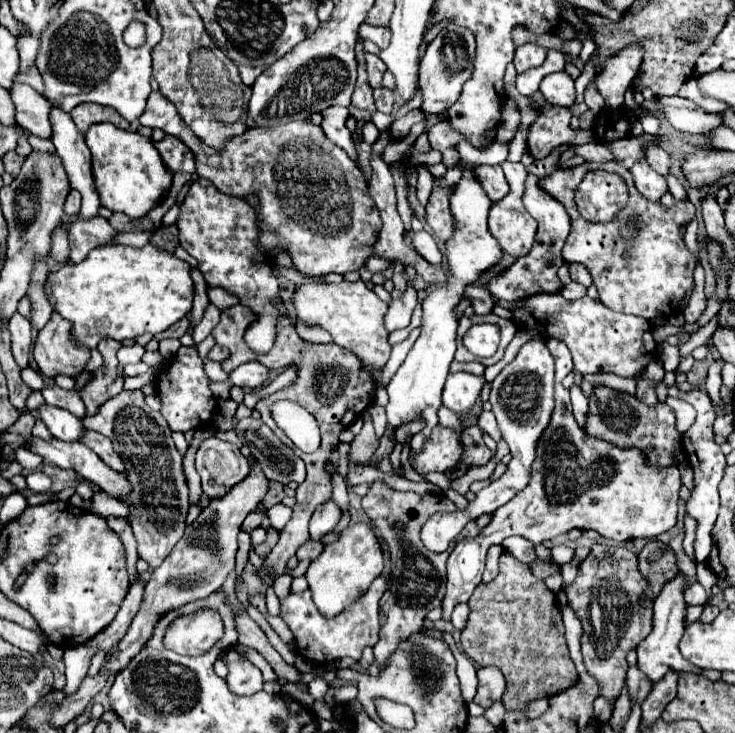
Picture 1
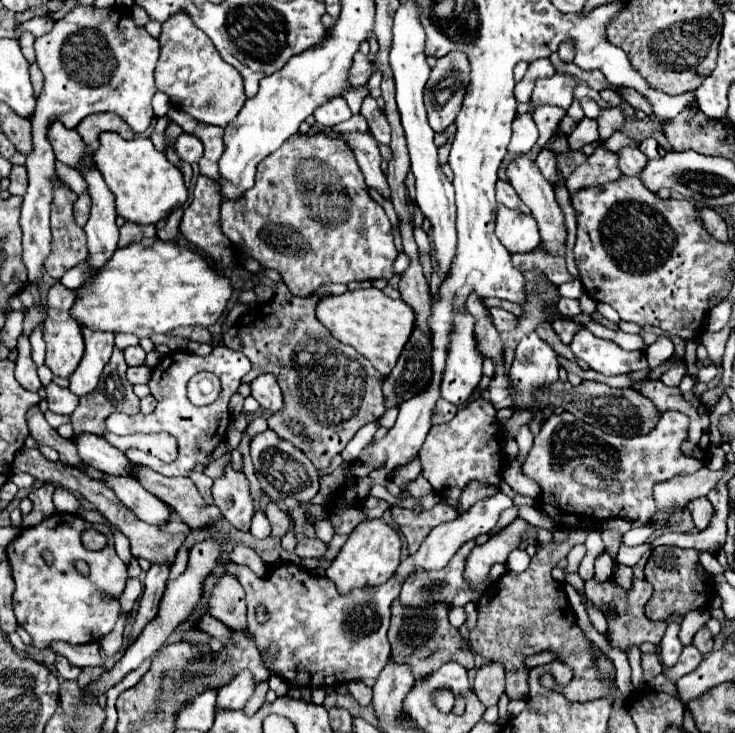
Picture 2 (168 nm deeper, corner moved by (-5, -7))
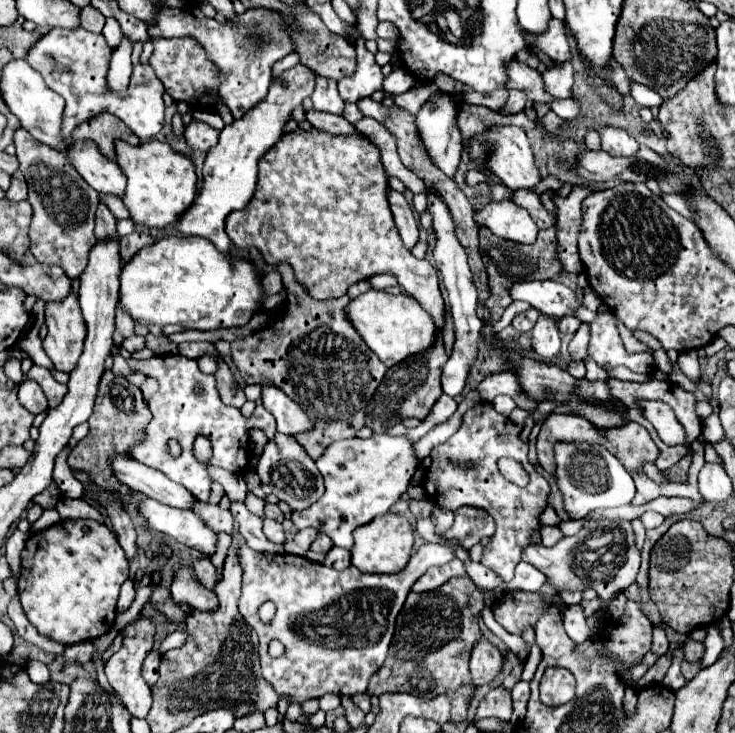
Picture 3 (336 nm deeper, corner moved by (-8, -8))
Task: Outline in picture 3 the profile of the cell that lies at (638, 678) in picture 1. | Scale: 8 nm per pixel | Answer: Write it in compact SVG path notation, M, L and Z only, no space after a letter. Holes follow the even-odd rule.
M654 624L652 652L656 652L656 654L660 654L660 656L662 656L662 654L668 650L668 646L670 646L670 642L668 642L668 638L666 638L666 632L664 632L662 624Z

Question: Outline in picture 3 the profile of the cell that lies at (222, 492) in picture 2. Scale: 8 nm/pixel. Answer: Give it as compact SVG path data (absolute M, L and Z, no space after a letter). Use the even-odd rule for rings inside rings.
M230 504L230 512L234 520L238 522L240 534L246 538L246 544L256 550L256 552L268 552L268 554L278 554L278 544L270 542L264 532L262 532L262 518L254 516L252 512L246 510L244 504Z

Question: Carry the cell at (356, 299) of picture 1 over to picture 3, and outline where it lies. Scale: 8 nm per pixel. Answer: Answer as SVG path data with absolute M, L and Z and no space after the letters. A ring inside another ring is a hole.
M372 288L366 294L352 300L346 310L354 328L362 334L364 342L374 350L374 354L378 354L378 358L388 368L412 354L426 352L428 348L434 346L434 340L438 336L438 328L434 326L434 320L430 318L430 314L418 304L416 298L408 294L394 296Z

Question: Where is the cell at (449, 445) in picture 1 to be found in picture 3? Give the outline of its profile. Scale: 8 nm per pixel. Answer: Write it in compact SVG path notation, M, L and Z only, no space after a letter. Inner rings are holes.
M478 402L462 416L460 430L450 436L444 444L436 446L432 450L432 466L428 468L422 488L426 492L426 498L442 508L458 510L462 506L474 506L486 510L496 520L496 532L490 540L490 544L484 548L480 564L496 572L504 582L510 582L514 578L514 568L520 562L522 550L530 544L530 532L538 530L538 516L544 508L544 500L550 492L548 482L536 472L536 468L528 460L528 442L520 438L522 428L512 422L508 416L498 414L490 402ZM510 456L522 462L526 472L530 474L530 484L526 488L520 488L512 482L506 482L506 478L498 472L498 458ZM452 460L468 460L474 464L474 468L464 470L454 464Z

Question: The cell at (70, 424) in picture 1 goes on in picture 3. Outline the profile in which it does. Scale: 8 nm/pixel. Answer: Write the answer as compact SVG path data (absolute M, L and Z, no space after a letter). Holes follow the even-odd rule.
M112 458L114 474L120 482L126 486L132 486L132 490L142 492L166 506L180 508L180 510L192 510L196 498L182 486L166 478L162 472L148 468L136 460L130 458Z

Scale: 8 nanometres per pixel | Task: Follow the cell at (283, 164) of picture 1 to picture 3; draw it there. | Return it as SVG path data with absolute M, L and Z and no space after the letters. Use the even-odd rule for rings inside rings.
M296 128L294 132L288 132L284 134L268 152L266 156L260 160L260 176L258 176L258 188L256 188L256 196L252 196L250 204L238 212L232 212L228 218L226 218L226 234L230 236L230 240L246 250L250 246L258 248L260 254L264 256L264 260L272 266L278 266L278 262L290 262L294 272L298 274L298 280L306 286L306 290L310 290L310 296L312 298L318 298L318 300L326 300L326 298L340 298L348 292L348 288L360 280L366 280L374 274L384 274L384 272L390 272L398 278L398 284L404 292L408 292L410 296L414 296L422 308L426 312L430 312L430 316L434 318L436 322L436 328L442 330L444 328L444 300L442 300L442 294L440 294L440 288L438 288L438 272L436 268L428 262L428 260L418 260L412 256L410 250L406 250L406 246L402 246L402 240L400 240L400 234L394 226L394 218L392 218L392 212L390 212L390 204L388 204L388 192L390 192L390 186L388 186L388 172L384 170L382 166L382 158L380 158L380 150L378 146L362 136L362 134L330 134L330 132L322 132L318 128L310 128L310 130L302 130L302 128Z

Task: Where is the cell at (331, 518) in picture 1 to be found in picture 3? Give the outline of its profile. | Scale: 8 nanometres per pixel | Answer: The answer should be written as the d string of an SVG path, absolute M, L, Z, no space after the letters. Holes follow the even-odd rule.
M304 528L304 530L300 530L300 532L294 536L294 540L290 540L290 542L284 544L284 550L286 550L288 554L306 556L306 552L310 550L310 544L316 540L316 536L318 536L318 530L314 530L314 528Z

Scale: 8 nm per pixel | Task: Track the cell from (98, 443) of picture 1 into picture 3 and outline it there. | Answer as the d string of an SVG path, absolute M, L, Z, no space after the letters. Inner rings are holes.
M196 502L194 504L194 512L218 534L218 532L228 532L232 534L234 530L234 518L230 514L230 510L222 510L216 504L204 504L204 502Z

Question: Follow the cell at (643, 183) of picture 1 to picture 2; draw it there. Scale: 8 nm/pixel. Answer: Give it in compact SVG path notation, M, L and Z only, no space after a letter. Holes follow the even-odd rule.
M627 147L627 149L619 151L619 167L621 167L623 175L641 177L643 169L647 167L647 163L649 163L649 159L637 147L633 147L633 149Z

